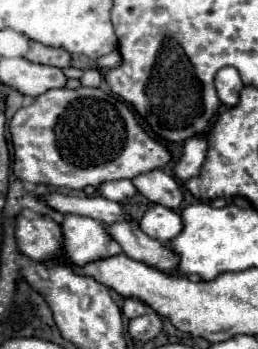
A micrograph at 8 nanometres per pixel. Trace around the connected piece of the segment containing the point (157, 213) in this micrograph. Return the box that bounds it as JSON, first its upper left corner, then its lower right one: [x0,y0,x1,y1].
[139,206,181,242]

